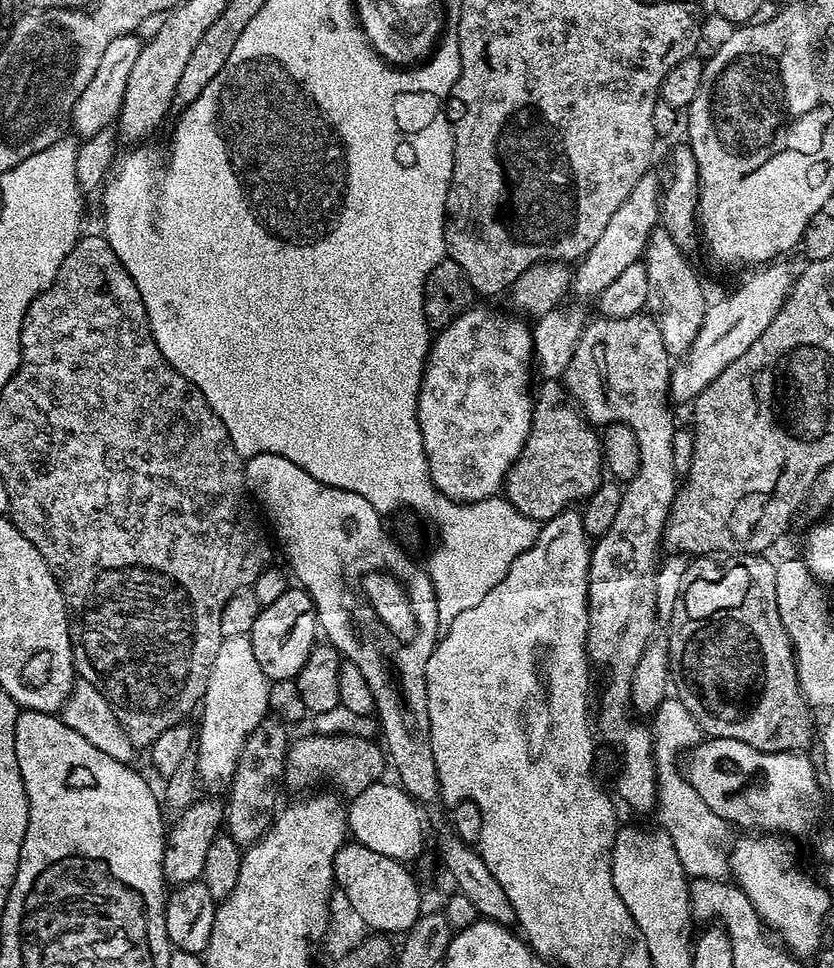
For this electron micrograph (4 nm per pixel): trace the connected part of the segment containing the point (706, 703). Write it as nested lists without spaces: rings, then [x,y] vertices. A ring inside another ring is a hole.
[[[724,554],[711,556],[698,556],[689,563],[688,569],[682,577],[681,589],[678,591],[678,598],[674,605],[673,616],[670,618],[670,626],[666,629],[668,634],[668,670],[670,673],[670,684],[674,689],[675,699],[682,702],[682,706],[686,706],[686,710],[690,710],[690,718],[694,718],[694,722],[698,722],[701,733],[705,737],[711,738],[717,736],[718,738],[734,738],[738,742],[746,742],[746,746],[754,746],[756,752],[804,752],[807,749],[807,744],[814,740],[814,728],[812,732],[812,716],[814,716],[813,709],[808,707],[808,701],[805,700],[800,683],[796,677],[796,658],[792,655],[792,643],[786,634],[786,628],[782,626],[782,618],[778,618],[778,602],[774,598],[774,578],[776,577],[776,564],[773,561],[768,561],[769,557],[764,554]]]

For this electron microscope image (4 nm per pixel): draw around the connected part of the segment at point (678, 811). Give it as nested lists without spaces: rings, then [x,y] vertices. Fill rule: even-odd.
[[[668,764],[659,769],[654,777],[654,816],[657,816],[659,827],[670,834],[670,842],[678,854],[678,862],[682,862],[685,873],[689,877],[704,880],[724,880],[729,875],[728,857],[720,844],[727,845],[730,825],[718,818],[714,810],[690,786],[681,769]]]

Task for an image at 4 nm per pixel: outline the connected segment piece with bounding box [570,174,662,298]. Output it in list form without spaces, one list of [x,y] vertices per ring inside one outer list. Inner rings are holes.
[[[649,174],[641,178],[638,186],[630,190],[630,198],[614,210],[614,215],[610,217],[606,230],[598,237],[598,242],[590,246],[590,250],[575,265],[572,274],[571,295],[592,296],[599,298],[602,290],[626,270],[626,266],[634,266],[643,257],[644,248],[648,245],[648,239],[653,228],[657,227],[660,219],[660,197],[662,195],[661,181],[656,181],[655,175]]]

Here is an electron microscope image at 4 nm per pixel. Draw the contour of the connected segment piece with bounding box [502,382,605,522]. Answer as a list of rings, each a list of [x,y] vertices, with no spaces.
[[[552,382],[541,383],[540,393],[534,396],[532,409],[532,429],[522,446],[522,452],[509,470],[508,477],[504,479],[503,495],[526,518],[537,522],[545,522],[559,512],[571,509],[577,502],[583,501],[592,495],[602,483],[602,469],[605,467],[602,440],[597,429],[584,419],[575,407],[563,408],[560,404],[552,404],[552,395],[556,392],[556,384]]]

